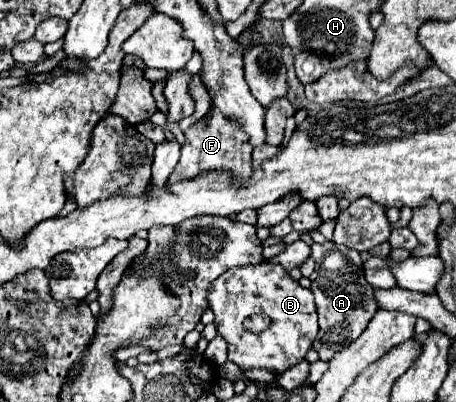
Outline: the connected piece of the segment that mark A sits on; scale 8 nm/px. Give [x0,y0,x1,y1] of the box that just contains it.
[311,242,377,362]

